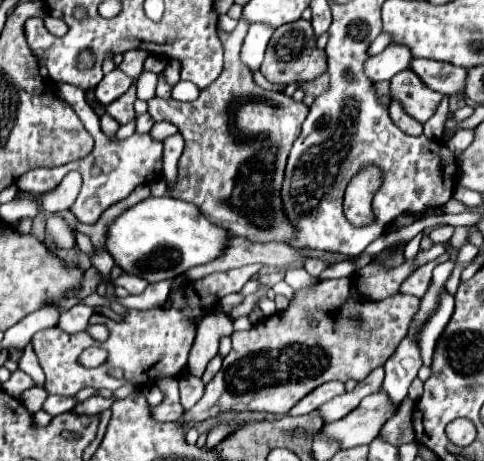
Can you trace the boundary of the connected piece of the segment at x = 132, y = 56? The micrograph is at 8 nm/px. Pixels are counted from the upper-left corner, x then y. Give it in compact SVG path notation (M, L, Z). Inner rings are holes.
M136 49L136 51L128 51L128 53L124 53L124 61L118 65L126 75L132 75L134 79L136 77L140 77L140 73L142 73L142 65L144 65L144 59L148 57L148 53L146 51L140 51L140 49Z

